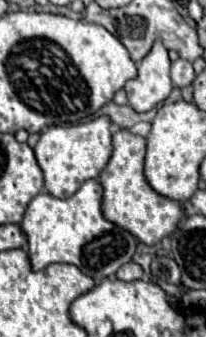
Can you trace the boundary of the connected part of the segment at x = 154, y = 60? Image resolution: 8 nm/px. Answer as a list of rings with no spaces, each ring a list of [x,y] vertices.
[[[155,41],[151,51],[139,61],[137,77],[125,83],[129,105],[137,111],[149,111],[163,103],[173,89],[169,79],[169,55],[163,43]]]

